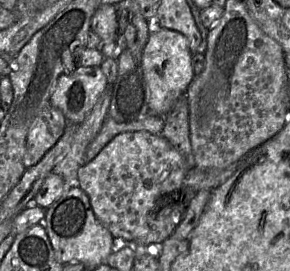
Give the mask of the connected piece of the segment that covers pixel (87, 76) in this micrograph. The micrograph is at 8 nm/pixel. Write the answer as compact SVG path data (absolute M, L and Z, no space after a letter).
M78 66L69 74L61 75L50 96L50 104L59 109L69 124L80 125L90 114L108 81L100 67Z

